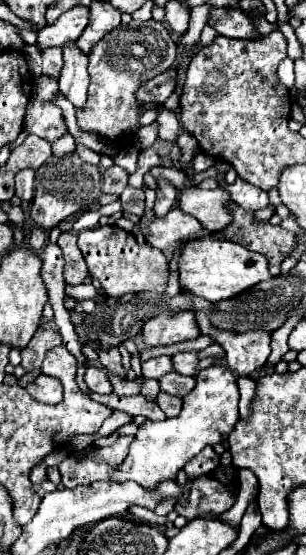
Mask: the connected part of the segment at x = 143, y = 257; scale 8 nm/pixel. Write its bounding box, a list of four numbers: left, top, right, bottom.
[78,226,168,296]

